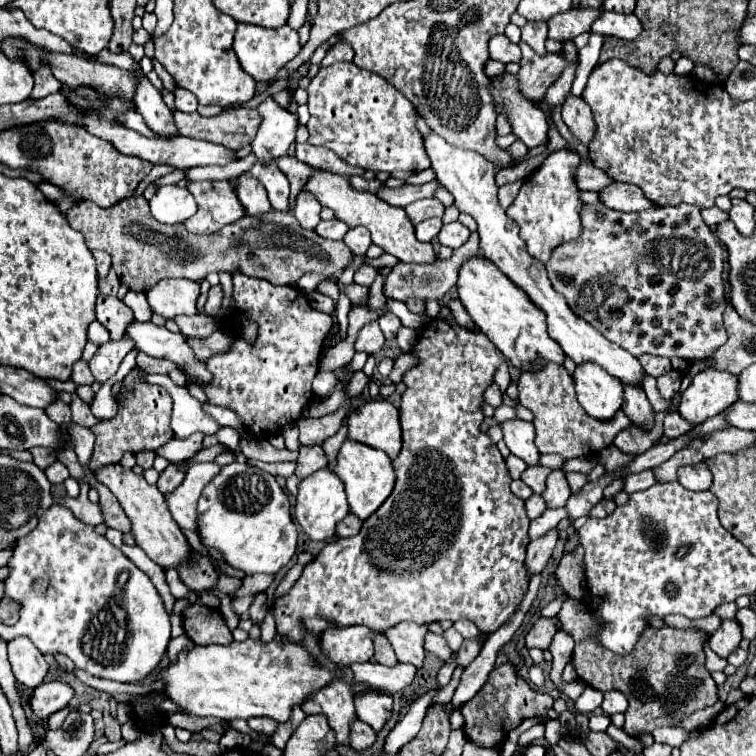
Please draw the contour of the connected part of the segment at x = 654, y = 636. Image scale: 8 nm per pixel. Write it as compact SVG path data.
M566 600L558 612L558 620L576 642L570 662L574 664L578 678L600 692L620 690L628 698L630 706L624 724L626 734L634 736L640 732L652 732L660 726L672 726L684 716L718 702L716 684L704 668L704 630L648 626L640 634L634 650L620 656L600 646L596 637L601 621L596 621L580 602Z

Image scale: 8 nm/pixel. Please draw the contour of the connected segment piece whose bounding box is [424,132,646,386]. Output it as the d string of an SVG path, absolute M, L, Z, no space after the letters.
M434 132L424 136L424 148L430 158L430 168L434 170L436 180L454 196L454 206L460 212L470 214L476 220L482 256L486 260L494 262L516 286L520 286L530 296L530 300L540 310L546 312L548 334L562 346L566 356L570 356L578 366L586 364L586 362L598 364L610 376L618 378L622 384L642 386L646 372L644 372L642 364L638 362L638 358L634 358L632 354L626 354L626 350L622 350L618 344L612 344L606 338L602 338L602 334L598 334L598 330L594 330L586 320L578 318L566 306L566 300L562 296L558 296L556 290L550 286L550 280L546 278L544 264L530 258L524 242L518 236L518 226L506 216L506 212L498 204L498 198L496 198L498 186L494 182L494 176L496 176L494 164L486 162L486 158L482 158L480 154L450 146L446 140L442 140Z

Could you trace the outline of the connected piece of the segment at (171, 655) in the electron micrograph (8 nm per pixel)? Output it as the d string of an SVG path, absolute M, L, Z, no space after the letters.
M182 634L182 636L174 638L174 640L168 644L168 660L170 660L170 662L174 662L186 644L192 644L192 640L190 640L188 636L184 636L184 634Z

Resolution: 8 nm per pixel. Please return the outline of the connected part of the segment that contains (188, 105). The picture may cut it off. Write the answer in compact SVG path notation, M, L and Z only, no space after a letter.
M176 88L176 90L174 90L174 96L176 96L176 108L178 108L178 110L185 113L197 111L198 101L190 90L186 90L186 88Z

